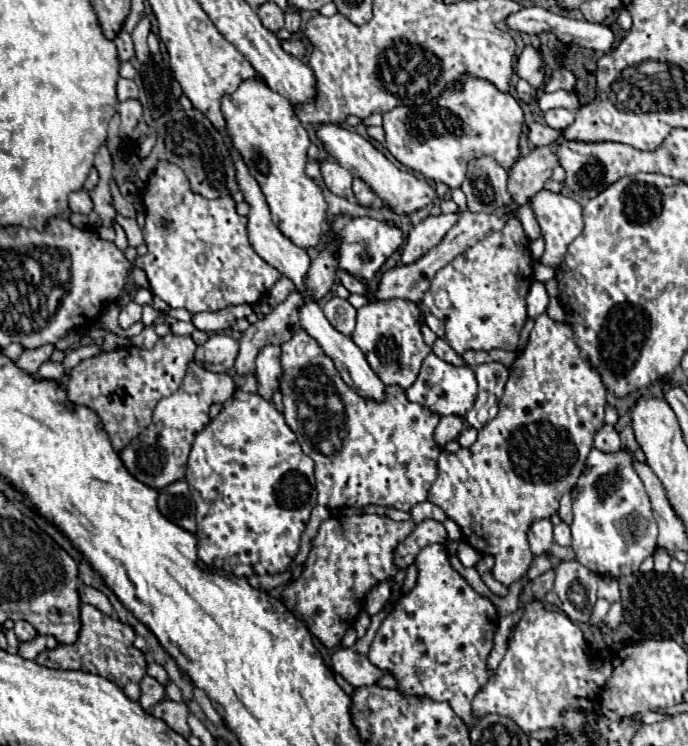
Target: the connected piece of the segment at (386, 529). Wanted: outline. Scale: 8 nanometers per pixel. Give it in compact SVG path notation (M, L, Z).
M356 514L348 516L348 534L340 524L340 518L330 516L322 522L314 546L304 562L302 574L282 590L284 606L306 624L306 628L326 646L340 644L348 628L354 626L358 614L364 610L368 592L384 580L394 578L398 566L394 562L394 550L416 528L412 520L394 522L388 516Z

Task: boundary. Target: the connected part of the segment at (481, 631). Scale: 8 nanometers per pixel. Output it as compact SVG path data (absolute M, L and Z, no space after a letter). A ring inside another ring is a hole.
M442 544L426 546L416 556L416 566L416 588L402 596L380 624L368 660L396 678L396 690L402 696L448 702L462 722L474 728L480 718L472 710L472 700L496 674L488 668L488 656L494 648L498 628L496 606L480 596L466 578L450 566Z

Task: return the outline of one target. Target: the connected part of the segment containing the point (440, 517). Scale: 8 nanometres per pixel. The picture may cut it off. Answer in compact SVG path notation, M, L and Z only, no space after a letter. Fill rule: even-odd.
M428 500L416 504L416 506L410 510L410 518L412 518L416 524L420 524L420 522L424 522L424 520L438 520L438 522L444 522L444 520L446 520L444 512L442 512L440 508L436 508L436 504L432 504L432 502L428 502Z

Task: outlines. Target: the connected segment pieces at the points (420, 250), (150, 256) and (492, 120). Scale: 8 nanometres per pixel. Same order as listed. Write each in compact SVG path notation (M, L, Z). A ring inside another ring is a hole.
M460 212L452 214L440 214L440 216L428 216L424 218L414 230L408 234L408 242L402 252L400 264L412 264L420 256L424 256L430 248L434 248L446 234L448 230L458 222Z
M160 160L156 172L142 190L142 200L146 206L144 240L148 252L144 256L138 256L134 264L146 272L152 294L162 298L170 308L186 308L190 312L206 312L206 310L214 312L238 304L254 306L266 296L266 292L274 286L274 282L280 280L282 274L266 260L262 260L248 242L246 216L236 214L236 202L232 200L232 196L216 200L206 200L202 196L196 196L188 188L188 178L184 176L184 172L176 164ZM162 220L168 220L170 224L162 228Z
M464 80L462 92L444 92L440 100L424 106L398 106L384 116L386 148L406 168L424 174L428 180L458 188L472 156L490 154L504 168L512 168L518 158L518 136L524 112L510 94L496 92L488 80ZM420 124L420 130L418 130Z

